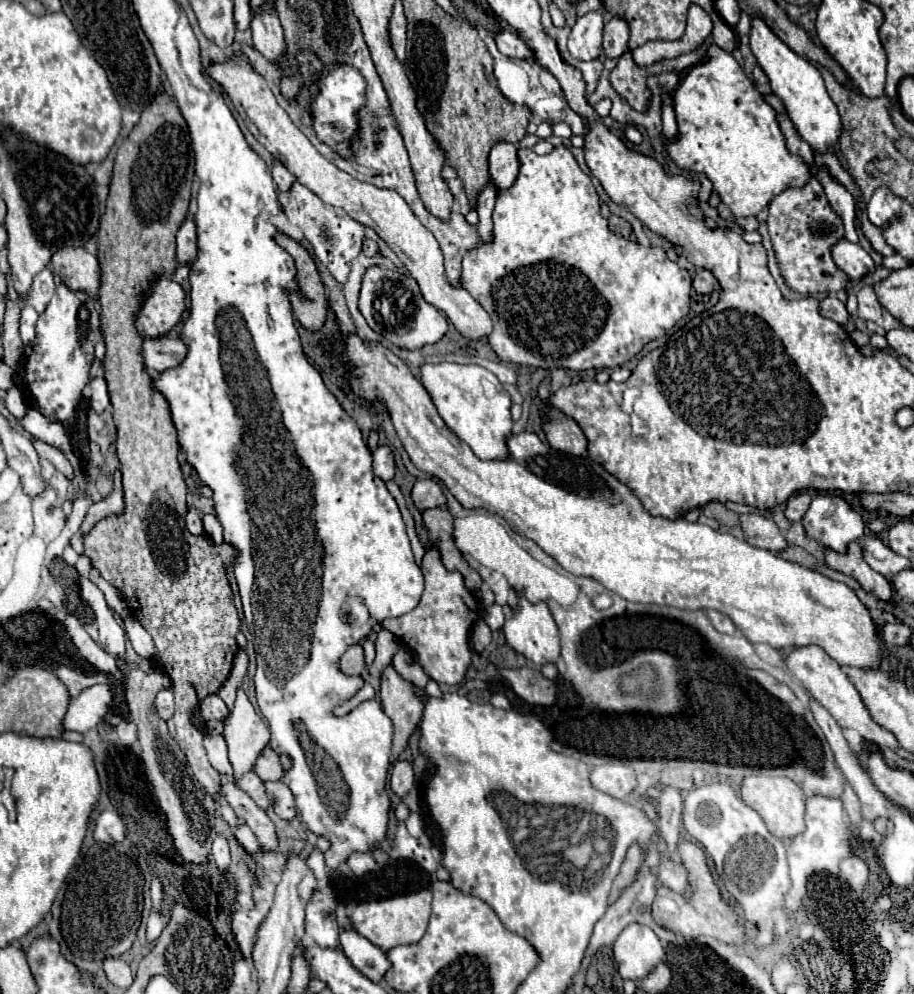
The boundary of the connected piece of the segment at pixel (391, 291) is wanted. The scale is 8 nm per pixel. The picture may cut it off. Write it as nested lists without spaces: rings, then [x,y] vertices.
[[[370,267],[362,279],[358,309],[362,311],[364,319],[376,333],[382,333],[388,341],[400,347],[418,349],[428,343],[438,343],[446,335],[444,331],[446,317],[436,307],[424,301],[418,283],[410,275],[398,271]]]

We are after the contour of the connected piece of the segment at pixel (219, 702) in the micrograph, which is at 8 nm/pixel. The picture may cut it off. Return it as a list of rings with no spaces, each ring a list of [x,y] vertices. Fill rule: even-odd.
[[[217,693],[207,696],[200,703],[200,716],[205,721],[223,721],[228,714],[224,701]]]

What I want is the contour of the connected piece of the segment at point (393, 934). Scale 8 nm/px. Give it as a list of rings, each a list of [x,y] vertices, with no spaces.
[[[420,889],[408,895],[396,895],[382,900],[369,900],[358,903],[350,911],[352,927],[366,937],[370,943],[378,945],[382,951],[388,951],[390,947],[404,945],[404,943],[416,943],[422,939],[428,927],[430,919],[430,905],[432,905],[432,889]]]

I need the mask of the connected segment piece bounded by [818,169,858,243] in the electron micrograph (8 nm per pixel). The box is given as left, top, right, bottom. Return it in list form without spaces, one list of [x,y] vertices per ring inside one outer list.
[[[818,169],[818,177],[820,177],[820,183],[824,185],[830,207],[836,211],[836,215],[840,215],[840,219],[844,223],[844,237],[852,243],[858,243],[858,235],[856,235],[856,227],[854,227],[856,207],[854,207],[852,195],[840,183],[830,179],[826,169]]]

